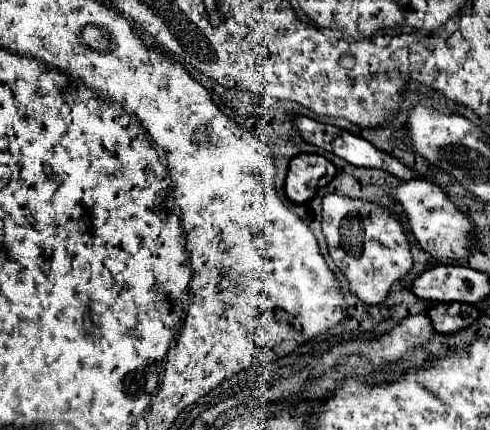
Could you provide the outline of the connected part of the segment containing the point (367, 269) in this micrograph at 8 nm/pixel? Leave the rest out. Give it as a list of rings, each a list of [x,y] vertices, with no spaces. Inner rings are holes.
[[[328,194],[322,208],[322,232],[328,240],[334,264],[348,280],[350,292],[364,304],[380,304],[392,284],[412,268],[412,254],[404,228],[388,210],[372,202]]]

